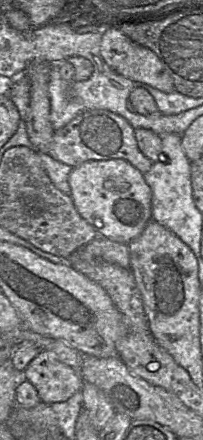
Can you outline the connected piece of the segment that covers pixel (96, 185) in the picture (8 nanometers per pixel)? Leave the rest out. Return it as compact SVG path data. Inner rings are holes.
M123 159L89 160L73 167L68 176L70 197L80 214L102 236L129 244L152 219L152 192L143 174Z

